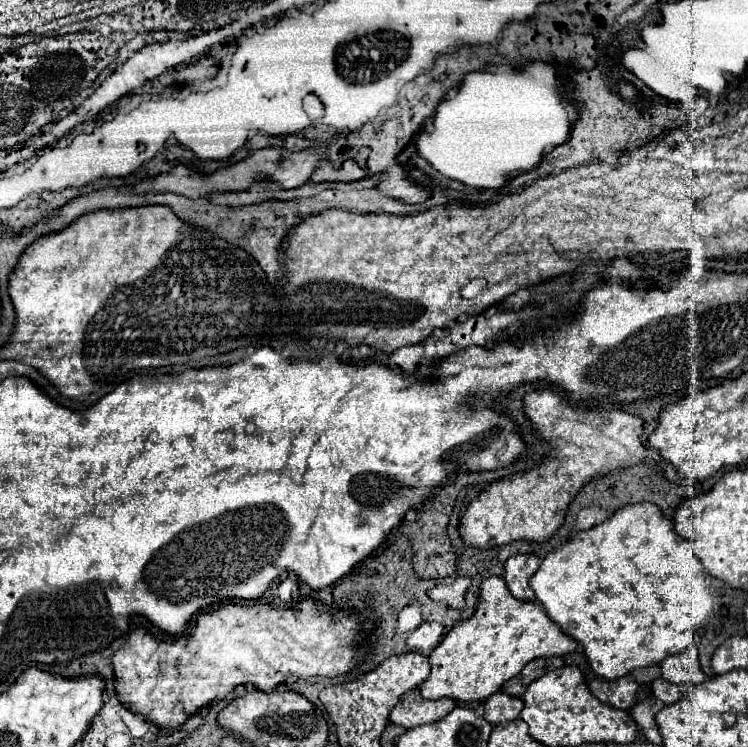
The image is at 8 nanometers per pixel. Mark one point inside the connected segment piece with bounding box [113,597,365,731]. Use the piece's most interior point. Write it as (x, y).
(165, 682)

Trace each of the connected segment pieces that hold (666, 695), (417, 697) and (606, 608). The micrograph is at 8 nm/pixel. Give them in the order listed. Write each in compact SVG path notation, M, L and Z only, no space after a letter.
M655 679L653 681L653 695L657 699L661 699L663 703L671 705L671 703L677 703L679 701L681 689L679 689L679 685L673 685L673 683L665 681L665 679Z
M419 689L407 691L401 701L391 709L391 723L413 729L417 725L425 723L435 723L449 715L457 703L453 699L437 699L437 701L427 701L421 697Z
M653 503L621 507L601 525L579 531L571 541L551 551L531 577L531 589L549 619L583 645L591 669L603 679L617 679L637 667L657 665L693 645L693 635L709 619L720 586L731 587L703 569L691 543L677 535L673 523Z

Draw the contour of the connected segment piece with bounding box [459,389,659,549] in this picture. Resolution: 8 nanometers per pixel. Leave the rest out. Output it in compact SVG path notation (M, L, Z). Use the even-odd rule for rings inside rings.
M551 389L527 393L523 401L525 413L533 421L537 435L551 443L551 453L543 465L523 475L501 479L471 501L459 525L461 539L467 547L491 549L513 541L545 543L563 525L569 503L587 481L605 475L619 465L629 467L645 459L659 459L639 439L643 423L635 415L619 409L581 411L571 407Z

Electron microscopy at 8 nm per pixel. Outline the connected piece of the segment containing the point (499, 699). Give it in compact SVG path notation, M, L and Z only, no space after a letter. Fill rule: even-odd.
M495 693L491 695L485 703L485 719L491 725L501 725L501 723L509 723L513 719L519 717L521 709L523 709L523 701L517 697L509 697L505 693Z

